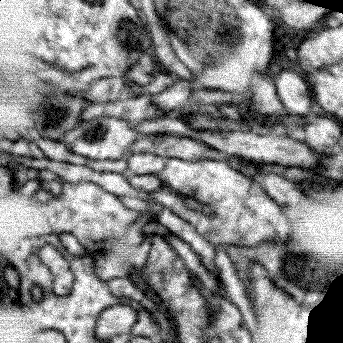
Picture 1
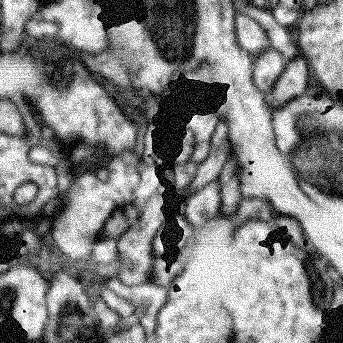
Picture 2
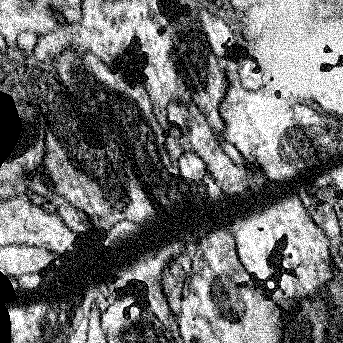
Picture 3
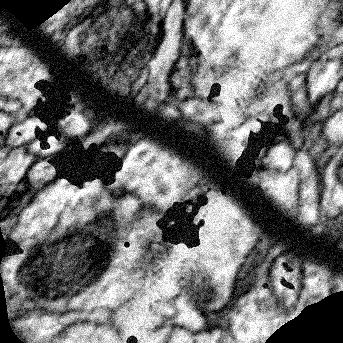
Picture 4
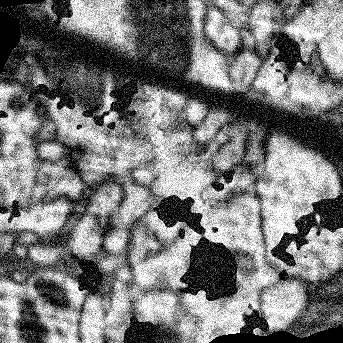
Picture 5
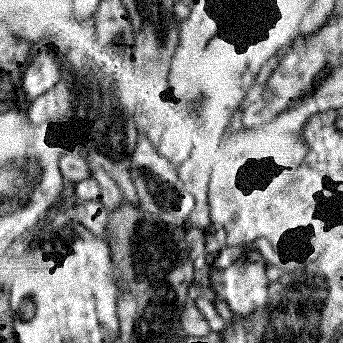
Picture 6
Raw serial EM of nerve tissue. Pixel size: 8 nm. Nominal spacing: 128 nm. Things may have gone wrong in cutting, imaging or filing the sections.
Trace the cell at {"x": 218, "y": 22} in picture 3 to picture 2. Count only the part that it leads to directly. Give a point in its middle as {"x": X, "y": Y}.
{"x": 249, "y": 33}

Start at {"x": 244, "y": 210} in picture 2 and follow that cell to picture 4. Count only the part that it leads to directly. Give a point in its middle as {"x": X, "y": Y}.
{"x": 197, "y": 109}

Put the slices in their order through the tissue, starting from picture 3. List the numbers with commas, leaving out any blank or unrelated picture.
3, 5, 2, 4, 1, 6

